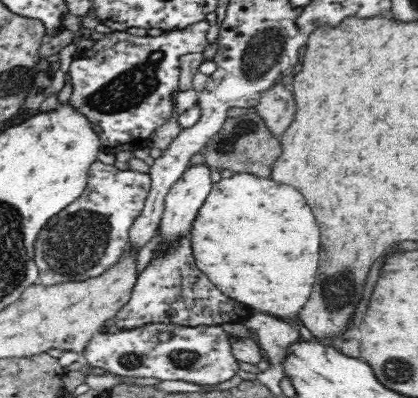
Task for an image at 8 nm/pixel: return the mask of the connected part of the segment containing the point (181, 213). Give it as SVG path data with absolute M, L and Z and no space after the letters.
M187 164L185 172L181 174L181 178L175 181L171 186L167 196L165 196L164 211L161 217L160 229L162 234L162 242L160 246L165 246L169 242L173 242L179 236L189 236L191 224L199 212L199 208L203 206L207 195L213 188L213 181L211 174L213 169L204 164Z

